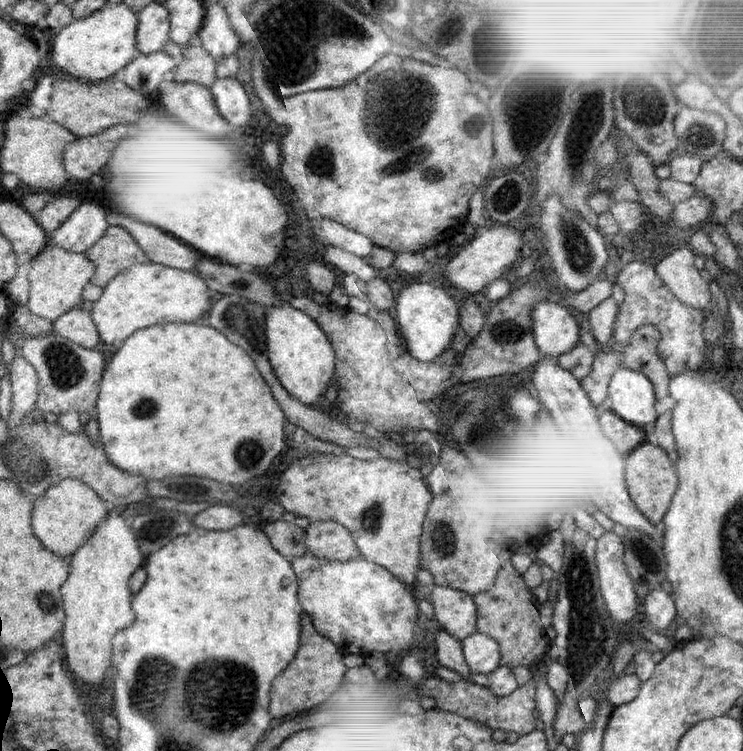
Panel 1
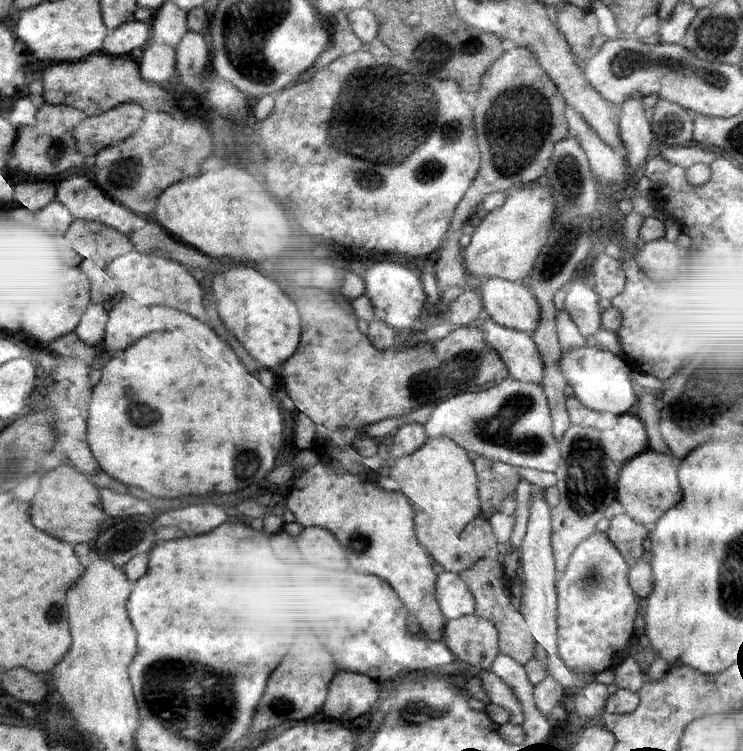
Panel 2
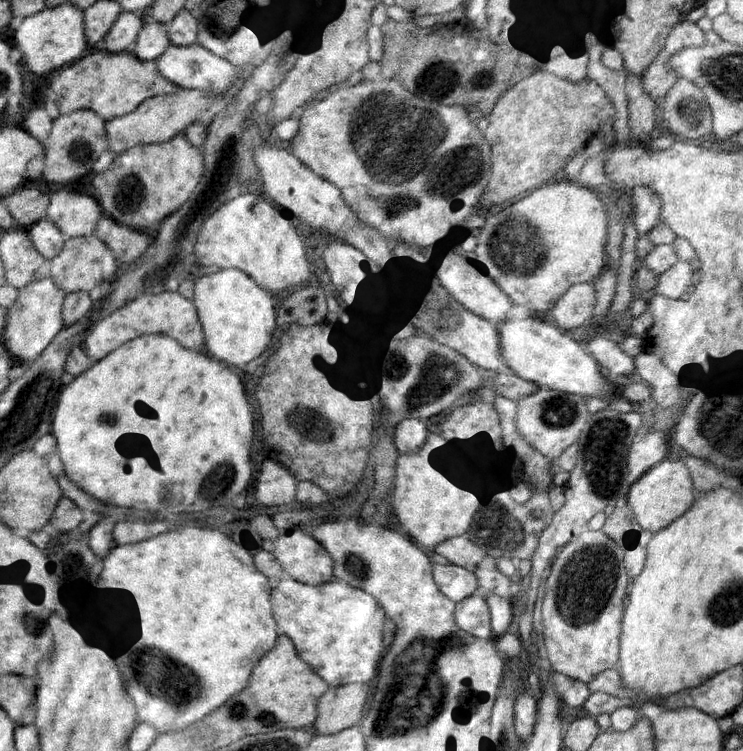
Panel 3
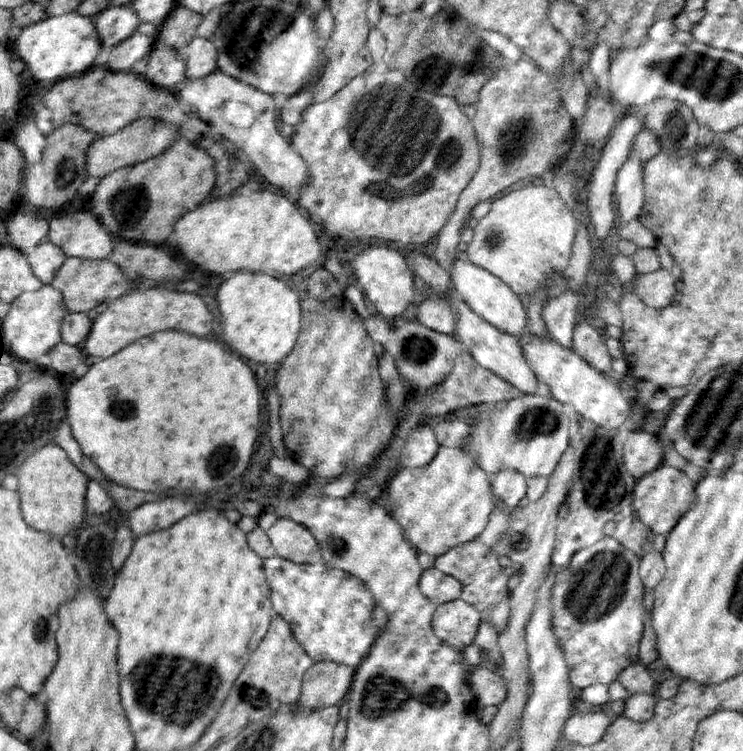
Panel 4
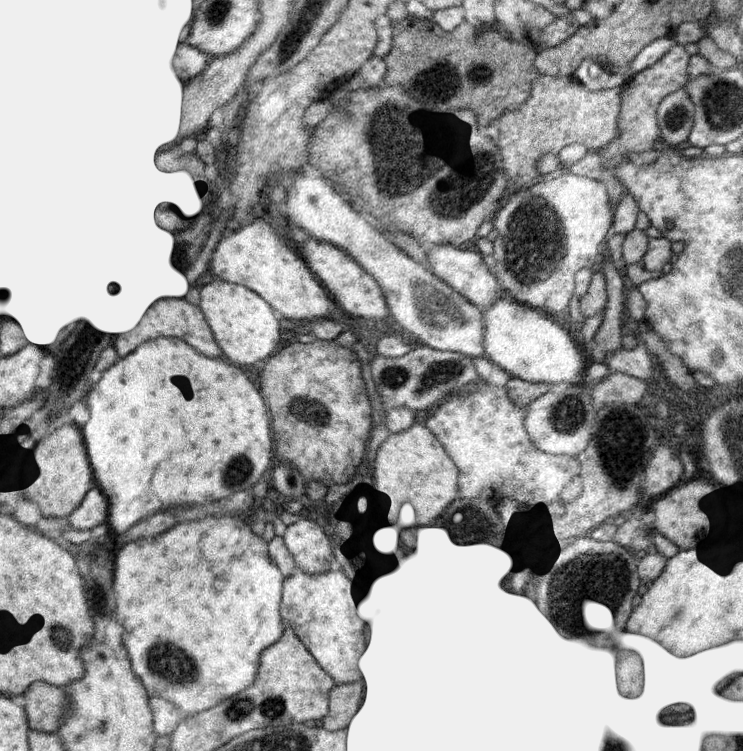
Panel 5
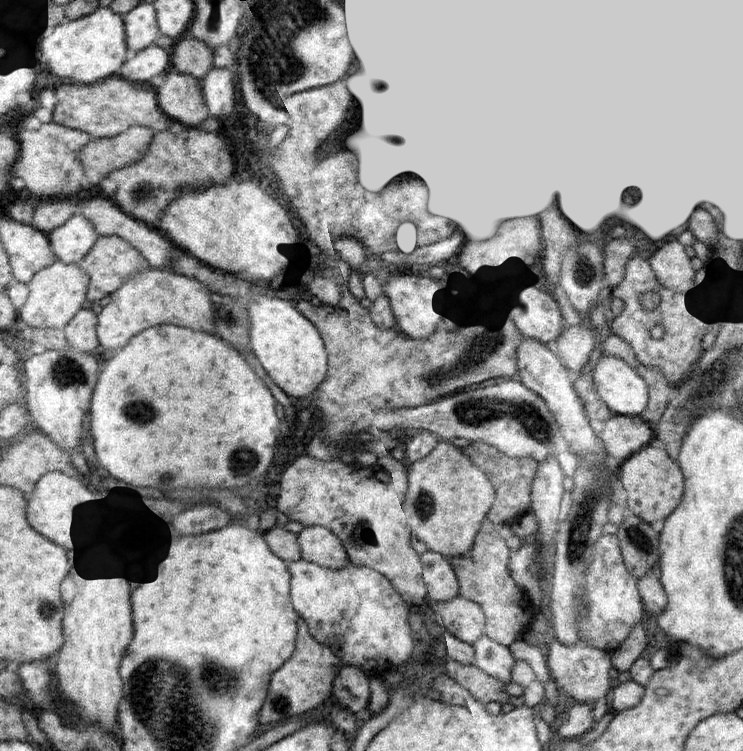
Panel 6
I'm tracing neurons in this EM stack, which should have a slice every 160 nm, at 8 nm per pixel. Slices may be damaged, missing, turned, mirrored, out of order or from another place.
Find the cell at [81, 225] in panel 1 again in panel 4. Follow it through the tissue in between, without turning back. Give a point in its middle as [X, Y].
[46, 261]

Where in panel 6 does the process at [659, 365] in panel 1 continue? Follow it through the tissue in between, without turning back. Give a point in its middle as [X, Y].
[660, 388]

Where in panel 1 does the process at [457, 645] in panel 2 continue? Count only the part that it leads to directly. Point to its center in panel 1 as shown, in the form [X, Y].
[483, 654]

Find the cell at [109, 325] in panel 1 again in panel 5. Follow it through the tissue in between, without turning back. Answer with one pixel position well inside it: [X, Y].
[181, 319]

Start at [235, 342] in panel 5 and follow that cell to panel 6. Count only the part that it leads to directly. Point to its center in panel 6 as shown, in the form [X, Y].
[288, 347]

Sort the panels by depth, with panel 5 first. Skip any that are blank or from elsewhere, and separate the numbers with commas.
5, 3, 4, 2, 6, 1

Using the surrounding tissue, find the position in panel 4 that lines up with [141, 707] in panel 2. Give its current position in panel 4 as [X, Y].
[126, 716]

